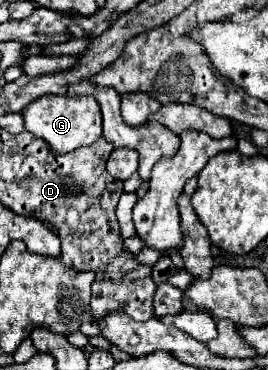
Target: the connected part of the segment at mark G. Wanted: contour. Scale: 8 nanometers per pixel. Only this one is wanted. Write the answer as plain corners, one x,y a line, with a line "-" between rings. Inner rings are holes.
41,96
39,100
31,102
21,110
25,120
25,130
33,132
35,136
43,138
53,154
73,152
85,144
93,144
103,136
101,130
101,110
93,96

